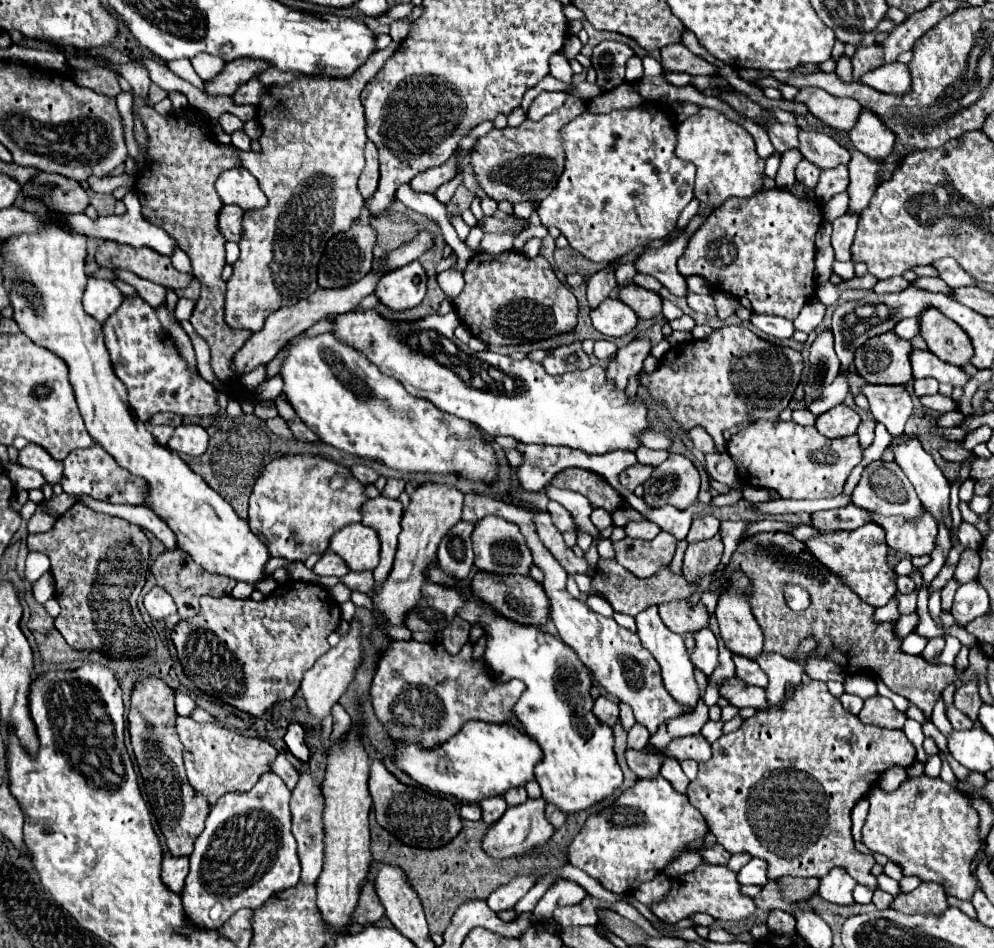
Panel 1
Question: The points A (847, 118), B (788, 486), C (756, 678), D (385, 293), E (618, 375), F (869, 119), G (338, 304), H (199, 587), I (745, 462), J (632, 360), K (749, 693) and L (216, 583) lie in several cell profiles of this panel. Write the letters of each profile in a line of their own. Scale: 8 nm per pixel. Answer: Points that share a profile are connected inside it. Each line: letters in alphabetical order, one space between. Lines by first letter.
A
B I
C
D
E J
F
G
H L
K

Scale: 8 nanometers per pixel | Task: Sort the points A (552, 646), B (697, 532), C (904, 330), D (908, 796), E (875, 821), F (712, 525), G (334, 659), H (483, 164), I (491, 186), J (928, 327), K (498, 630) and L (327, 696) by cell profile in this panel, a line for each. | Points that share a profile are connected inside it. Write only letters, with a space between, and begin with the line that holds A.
A K
B F
C
D E
G L
H I
J

